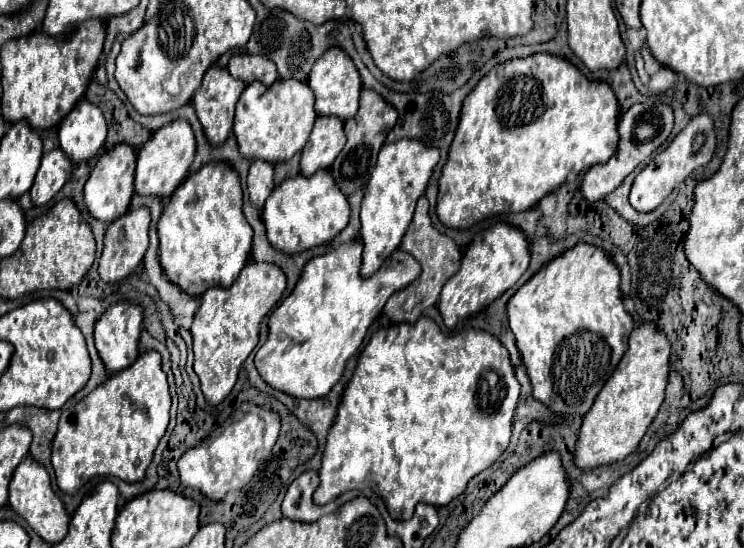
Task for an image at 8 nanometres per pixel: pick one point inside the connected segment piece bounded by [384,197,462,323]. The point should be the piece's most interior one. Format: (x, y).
(439, 257)

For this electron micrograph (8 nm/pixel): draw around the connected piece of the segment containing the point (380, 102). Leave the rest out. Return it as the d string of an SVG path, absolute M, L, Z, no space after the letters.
M364 87L360 93L360 111L356 113L354 119L344 121L344 131L346 131L346 145L340 151L340 155L336 157L336 161L332 163L330 171L334 175L334 181L338 183L338 187L350 195L358 189L364 189L374 167L376 167L376 157L380 147L386 141L386 135L390 133L390 129L396 125L396 107L392 107L390 103L384 101L384 97L380 93L376 93L374 89Z

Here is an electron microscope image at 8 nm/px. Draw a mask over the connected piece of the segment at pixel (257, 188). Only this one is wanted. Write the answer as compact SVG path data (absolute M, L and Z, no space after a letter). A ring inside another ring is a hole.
M262 159L254 161L248 173L248 193L250 193L252 205L262 209L272 189L274 189L274 165Z

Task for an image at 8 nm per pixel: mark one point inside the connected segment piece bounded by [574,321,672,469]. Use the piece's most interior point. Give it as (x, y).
(612, 429)

